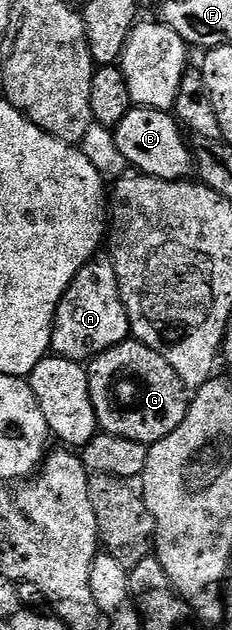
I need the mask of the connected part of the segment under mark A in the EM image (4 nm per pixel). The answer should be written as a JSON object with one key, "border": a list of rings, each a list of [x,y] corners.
{"border":[[[110,258],[90,259],[79,270],[74,281],[67,286],[67,292],[57,305],[55,323],[51,327],[51,351],[56,356],[83,365],[105,349],[124,343],[130,335],[131,322],[119,292],[117,273]]]}

